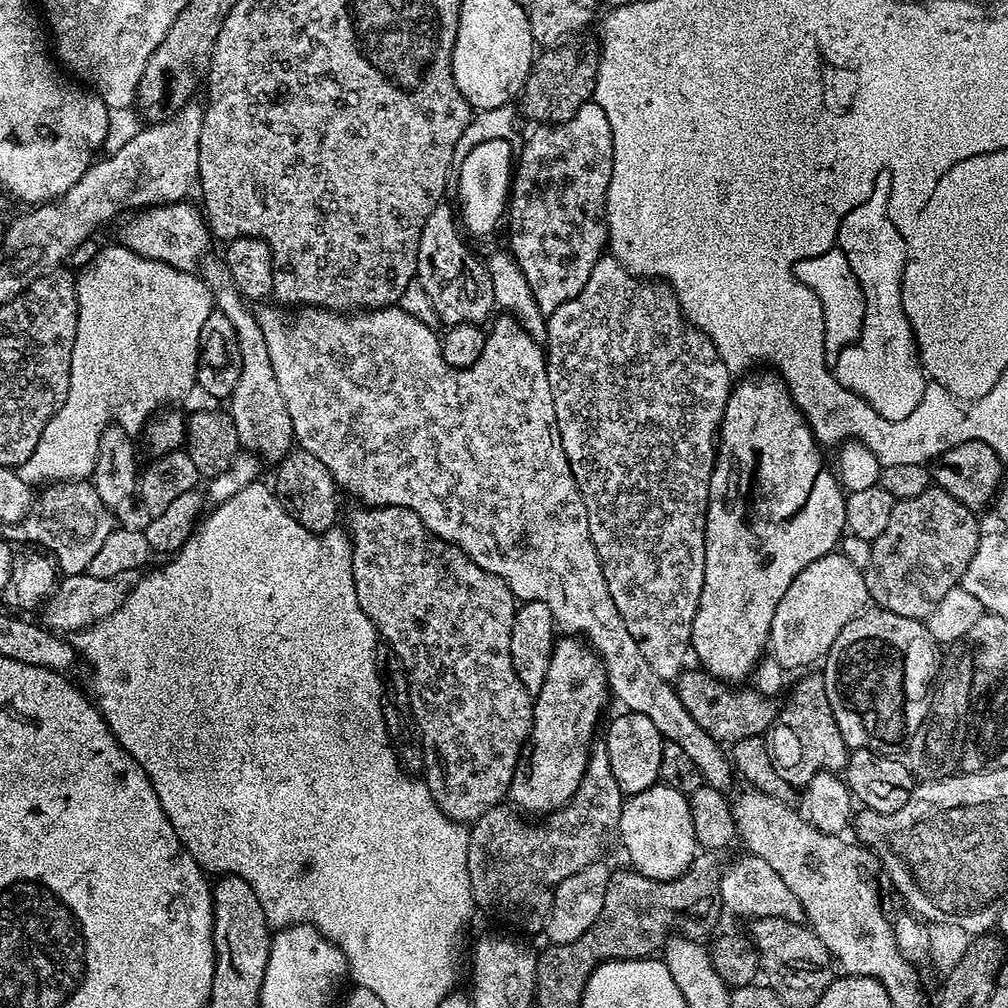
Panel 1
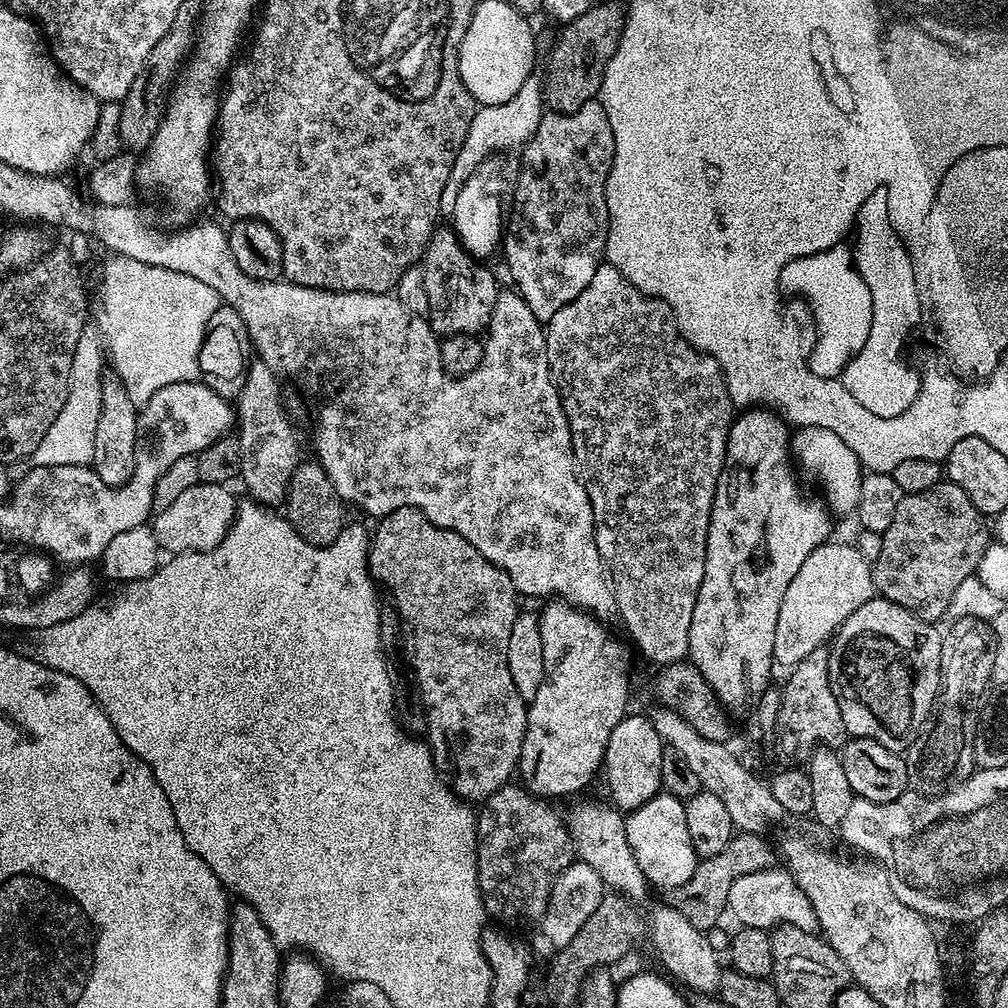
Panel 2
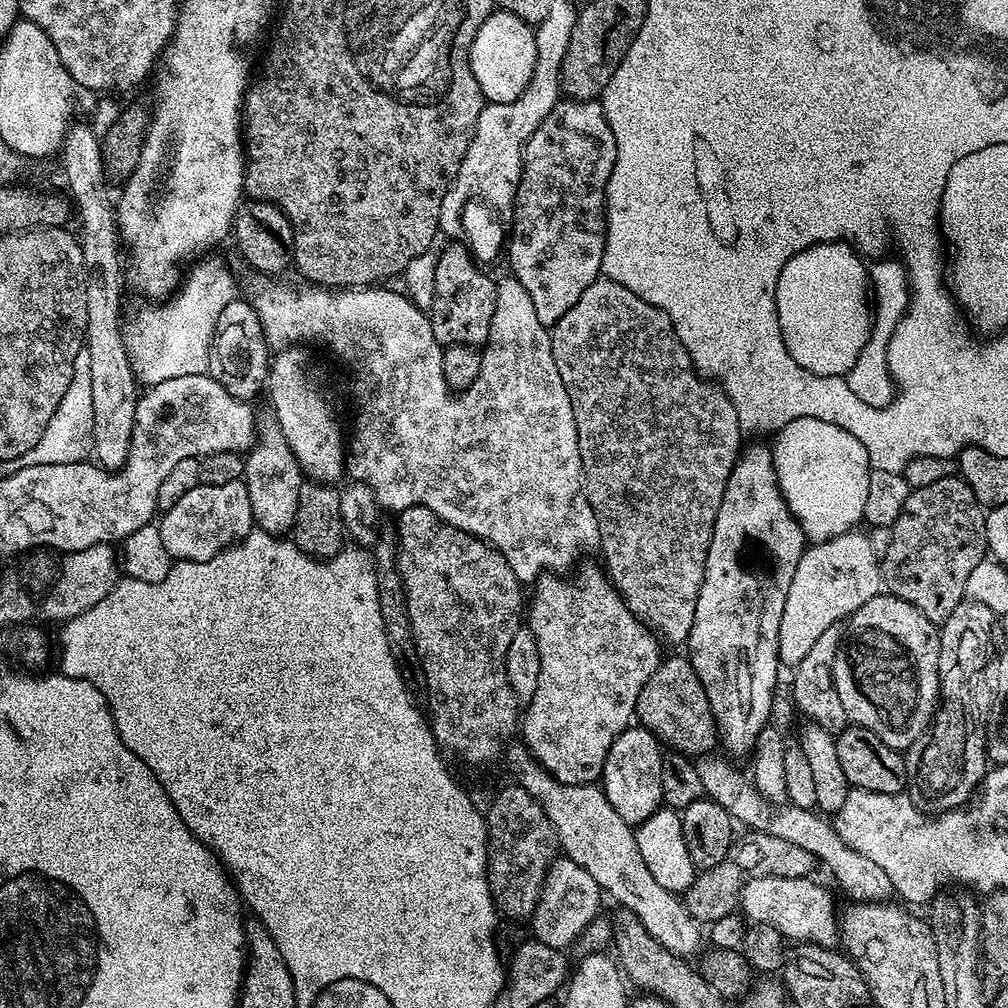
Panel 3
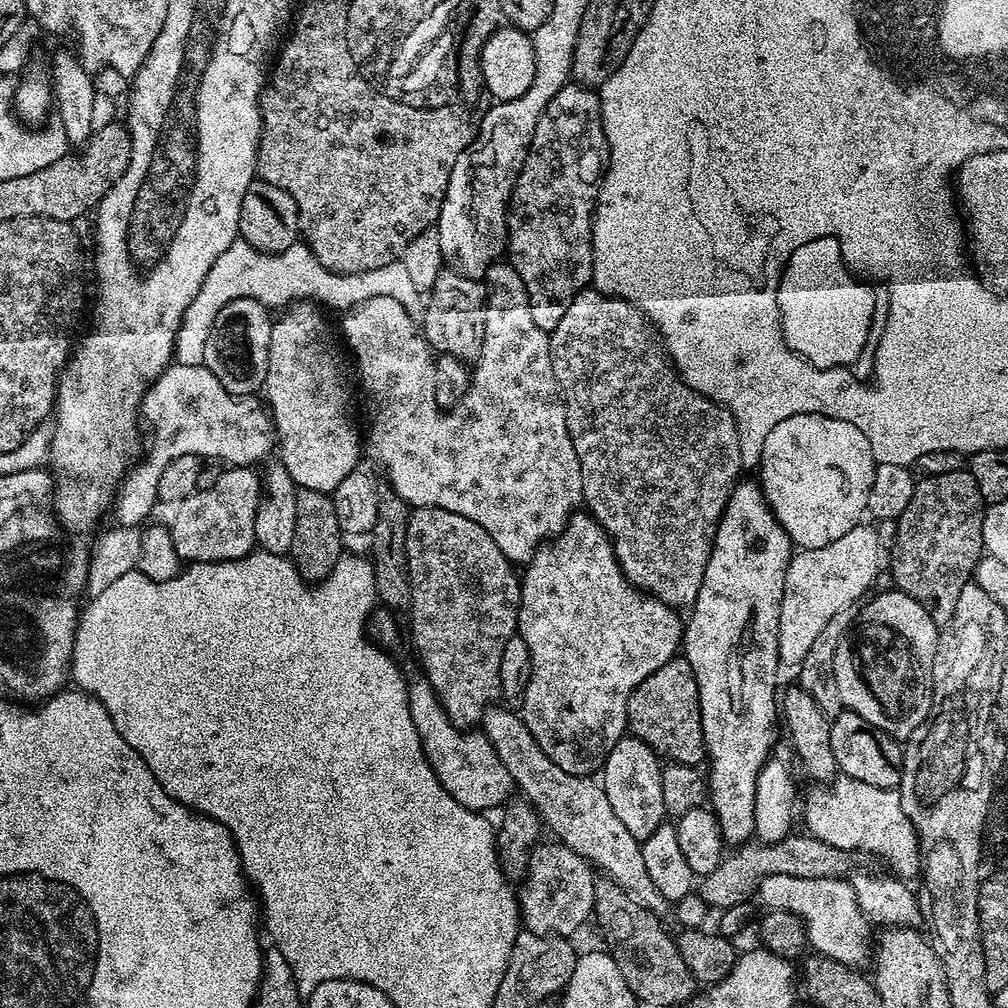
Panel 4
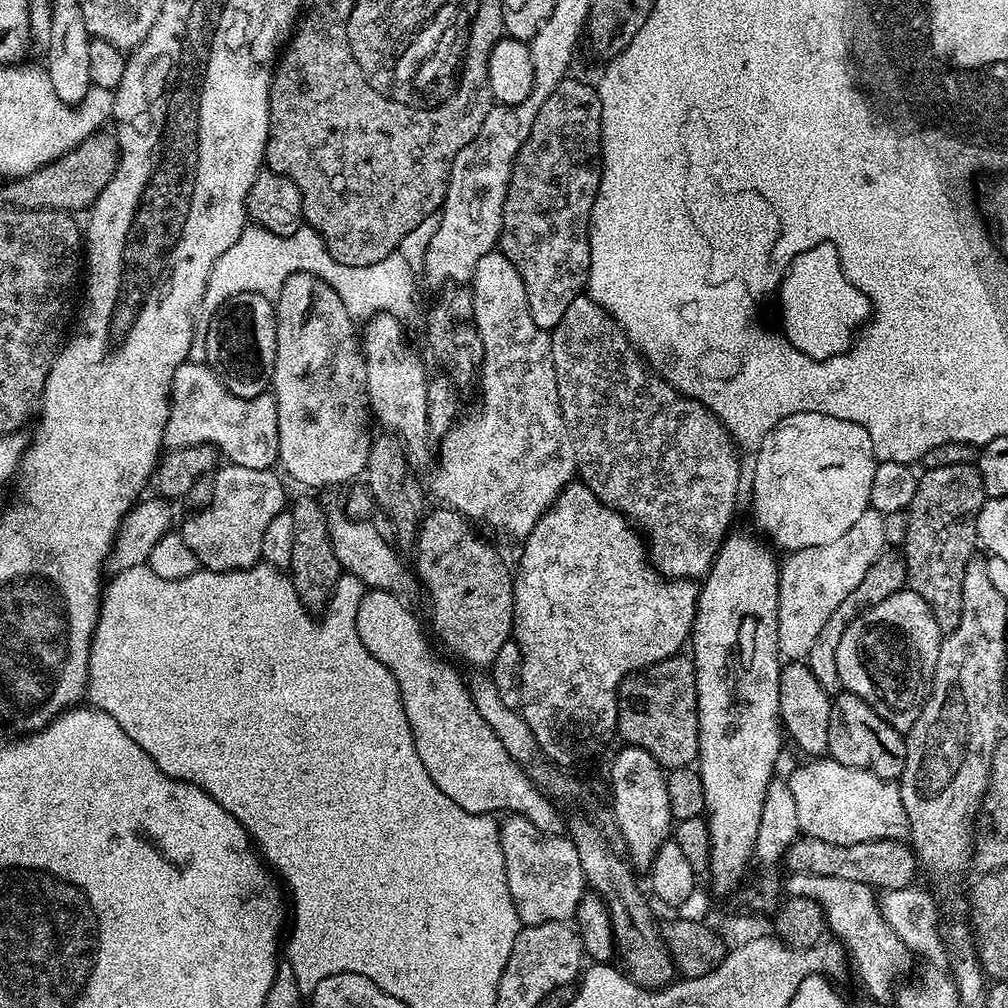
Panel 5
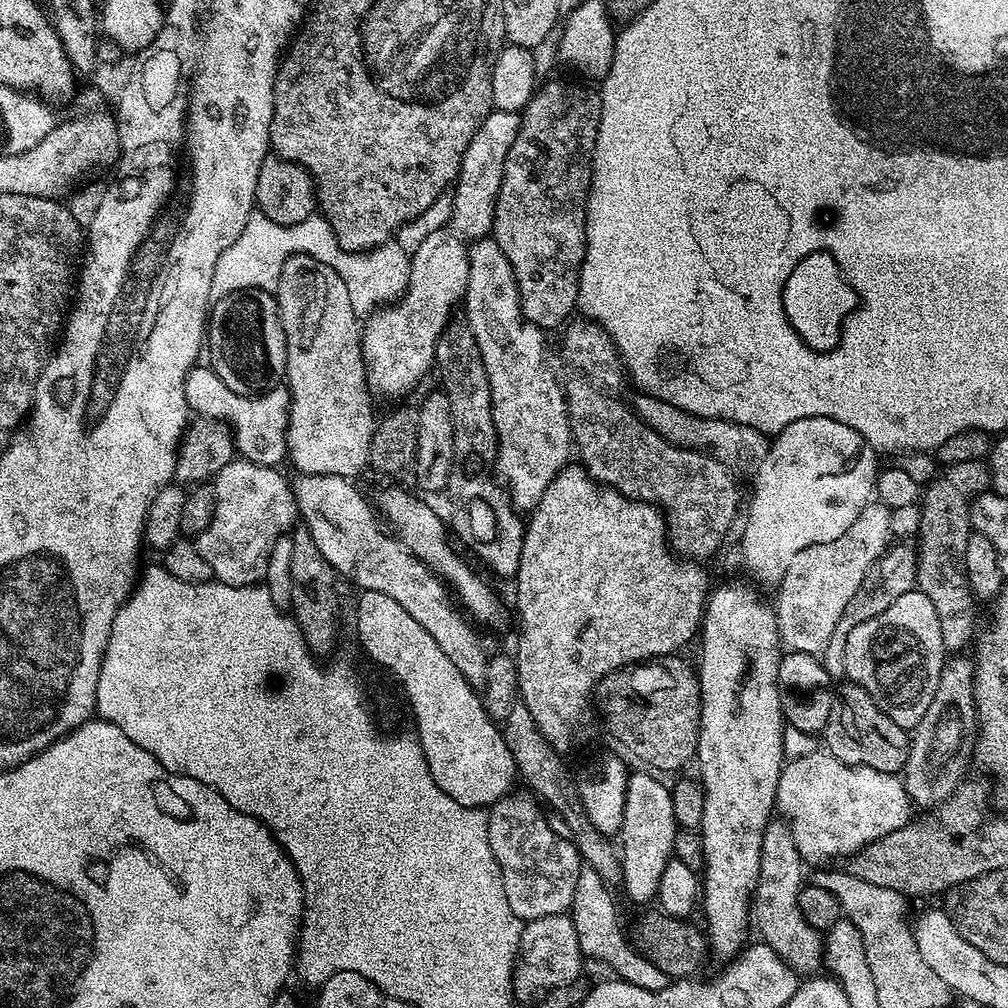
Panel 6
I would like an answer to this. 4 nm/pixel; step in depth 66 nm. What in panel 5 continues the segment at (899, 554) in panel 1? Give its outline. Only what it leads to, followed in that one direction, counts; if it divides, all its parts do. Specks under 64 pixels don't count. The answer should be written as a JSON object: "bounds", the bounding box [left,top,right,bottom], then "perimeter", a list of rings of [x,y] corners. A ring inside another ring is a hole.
{"bounds":[902,463,986,634],"perimeter":[[[975,463],[938,466],[931,469],[928,476],[919,477],[917,492],[906,509],[908,525],[902,559],[908,572],[907,587],[932,607],[941,633],[947,634],[954,631],[960,621],[962,578],[970,559],[967,534],[952,528],[964,528],[967,524],[969,527],[970,514],[979,512],[986,497]],[[928,476],[932,476],[932,480]],[[932,496],[940,508],[932,508]]]}

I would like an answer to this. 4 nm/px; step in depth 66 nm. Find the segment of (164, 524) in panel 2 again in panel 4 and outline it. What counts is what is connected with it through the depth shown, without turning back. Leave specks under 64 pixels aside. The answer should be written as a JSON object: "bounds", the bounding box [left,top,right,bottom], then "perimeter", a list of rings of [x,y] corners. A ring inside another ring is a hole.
{"bounds":[170,466,262,564],"perimeter":[[[252,466],[225,467],[216,485],[195,491],[175,505],[170,531],[181,561],[213,564],[219,560],[237,560],[257,547],[254,524],[262,499],[262,476],[256,471]]]}

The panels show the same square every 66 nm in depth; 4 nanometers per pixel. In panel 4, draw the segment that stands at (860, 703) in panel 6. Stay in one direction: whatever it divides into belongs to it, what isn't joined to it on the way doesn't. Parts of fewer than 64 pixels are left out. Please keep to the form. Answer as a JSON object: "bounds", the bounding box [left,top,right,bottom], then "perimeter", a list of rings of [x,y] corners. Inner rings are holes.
{"bounds":[830,710,904,789],"perimeter":[[[842,710],[830,722],[830,746],[837,771],[841,775],[856,778],[879,788],[897,789],[901,782],[901,766],[904,764],[903,749],[892,736],[870,726],[865,719],[853,712]]]}

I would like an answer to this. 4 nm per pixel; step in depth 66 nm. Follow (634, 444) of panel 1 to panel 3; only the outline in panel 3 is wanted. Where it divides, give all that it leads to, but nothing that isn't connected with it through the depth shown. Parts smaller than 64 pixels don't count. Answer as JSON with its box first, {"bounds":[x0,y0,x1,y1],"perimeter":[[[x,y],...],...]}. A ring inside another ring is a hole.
{"bounds":[550,278,742,645],"perimeter":[[[601,278],[586,286],[582,298],[578,298],[578,302],[574,302],[574,306],[570,306],[570,310],[566,310],[566,314],[562,314],[562,318],[551,325],[550,331],[554,366],[558,366],[562,386],[566,386],[566,394],[570,394],[570,406],[574,406],[574,430],[578,430],[578,454],[584,471],[584,493],[598,518],[598,549],[604,555],[602,564],[606,575],[620,592],[628,609],[652,629],[661,641],[669,640],[672,644],[683,645],[690,634],[690,626],[694,626],[694,610],[698,606],[698,590],[702,586],[714,518],[718,518],[718,506],[722,506],[722,494],[726,490],[730,470],[734,470],[736,459],[742,451],[742,433],[738,414],[734,414],[734,402],[730,402],[723,388],[701,376],[693,368],[691,353],[682,346],[667,314],[661,308],[650,306],[650,302],[638,298],[638,294],[626,290],[626,286],[613,280]]]}

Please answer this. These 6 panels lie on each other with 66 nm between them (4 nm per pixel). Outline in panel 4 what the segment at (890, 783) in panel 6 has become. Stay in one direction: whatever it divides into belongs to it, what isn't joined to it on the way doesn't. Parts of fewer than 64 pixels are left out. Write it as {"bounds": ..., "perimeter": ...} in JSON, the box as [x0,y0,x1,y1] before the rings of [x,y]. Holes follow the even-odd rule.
{"bounds":[803,775,922,877],"perimeter":[[[837,775],[836,779],[827,786],[816,786],[808,796],[808,801],[803,801],[804,820],[808,823],[807,831],[826,842],[830,846],[838,846],[842,850],[853,854],[860,852],[873,852],[881,856],[889,864],[891,871],[897,877],[919,877],[922,872],[922,853],[920,851],[920,838],[917,836],[910,818],[906,818],[906,810],[902,810],[899,791],[890,788],[879,788],[867,782],[860,782],[856,778]]]}

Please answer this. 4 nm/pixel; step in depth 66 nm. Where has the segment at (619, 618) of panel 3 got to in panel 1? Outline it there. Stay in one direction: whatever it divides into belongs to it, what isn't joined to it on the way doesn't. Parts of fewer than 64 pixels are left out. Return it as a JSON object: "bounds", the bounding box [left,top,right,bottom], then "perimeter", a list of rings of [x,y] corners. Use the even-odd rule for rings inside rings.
{"bounds":[507,634,610,818],"perimeter":[[[572,634],[562,636],[552,645],[546,682],[542,682],[542,690],[535,693],[532,729],[528,731],[528,742],[512,772],[507,795],[521,813],[533,812],[536,818],[557,811],[578,790],[604,703],[610,700],[608,675],[599,656],[583,639]]]}

